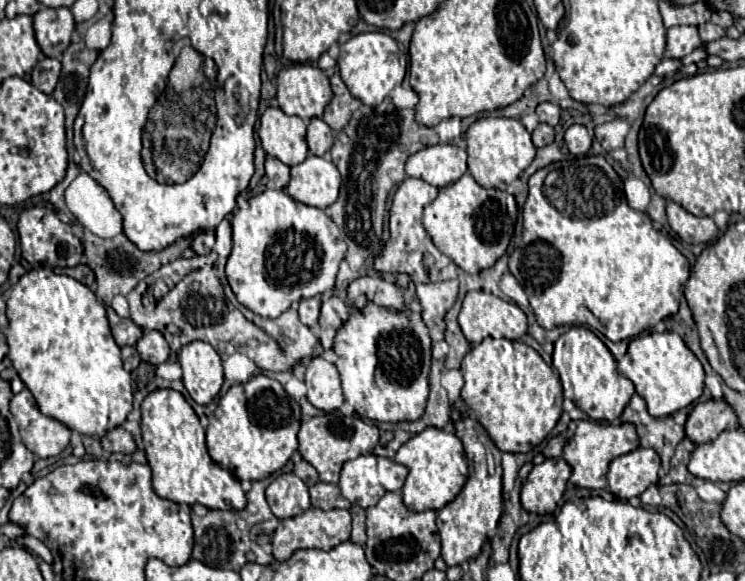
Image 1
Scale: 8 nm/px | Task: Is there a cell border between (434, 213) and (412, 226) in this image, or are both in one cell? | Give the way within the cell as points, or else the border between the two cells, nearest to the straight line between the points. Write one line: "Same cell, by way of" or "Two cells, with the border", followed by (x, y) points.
Two cells, with the border (441, 190), (436, 199), (424, 209), (422, 225), (432, 238), (434, 245), (453, 262)

